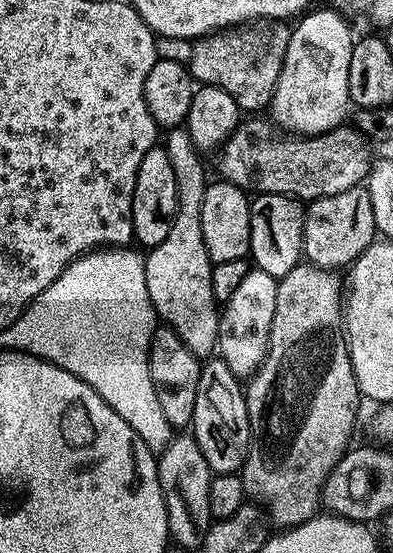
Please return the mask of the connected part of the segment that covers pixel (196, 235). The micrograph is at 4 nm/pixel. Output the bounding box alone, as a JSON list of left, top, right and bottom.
[144,127,219,359]

